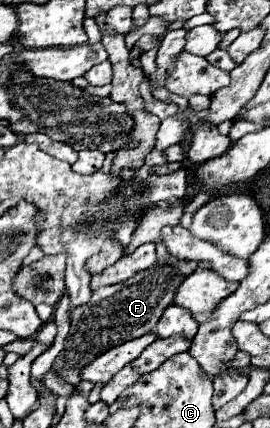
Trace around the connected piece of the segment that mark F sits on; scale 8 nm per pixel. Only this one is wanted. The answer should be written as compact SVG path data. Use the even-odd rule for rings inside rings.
M171 256L165 264L153 264L151 268L135 274L133 278L129 278L127 282L121 282L119 286L113 284L113 286L103 286L103 288L95 290L91 296L91 302L85 306L77 306L71 314L71 330L65 340L65 348L55 358L55 364L53 364L57 374L65 382L77 384L79 368L93 362L99 354L103 354L105 350L109 350L121 342L135 340L143 334L153 332L163 310L173 302L177 286L197 266L205 266L205 264L177 260Z

